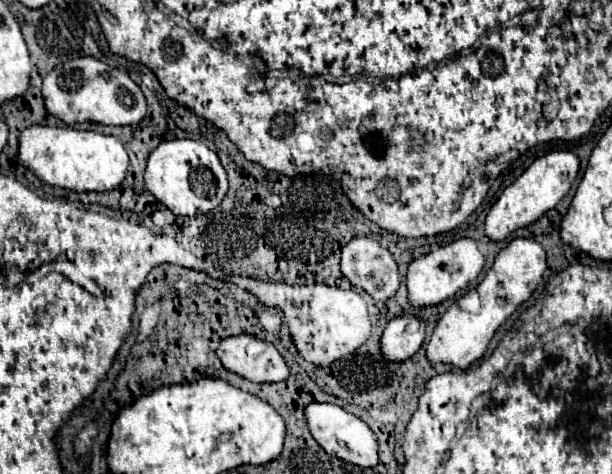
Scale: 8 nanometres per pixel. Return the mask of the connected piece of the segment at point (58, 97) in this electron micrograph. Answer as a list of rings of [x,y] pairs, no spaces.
[[[78,57],[56,65],[44,77],[42,97],[48,113],[68,125],[82,121],[104,125],[136,125],[146,115],[146,99],[140,87],[130,79],[130,75],[94,57]]]

